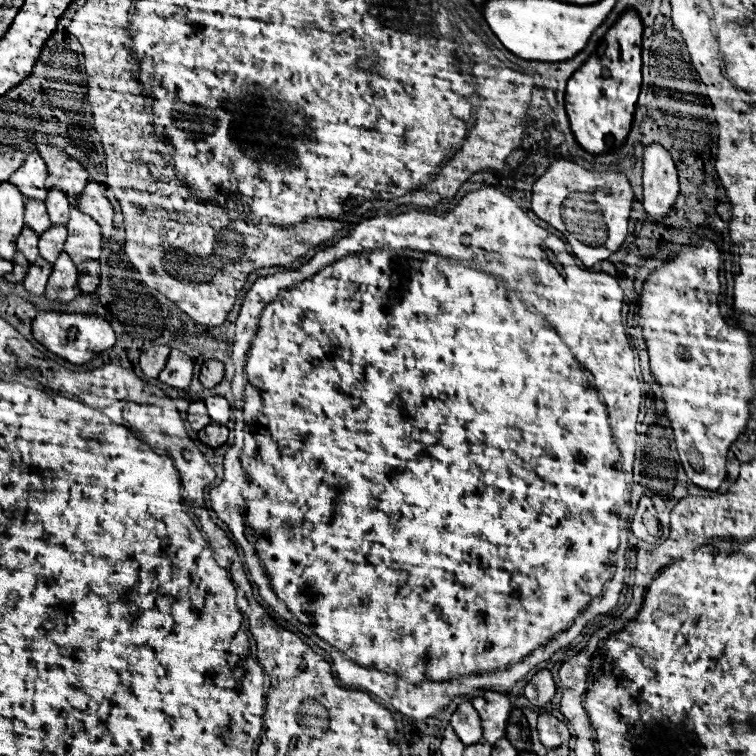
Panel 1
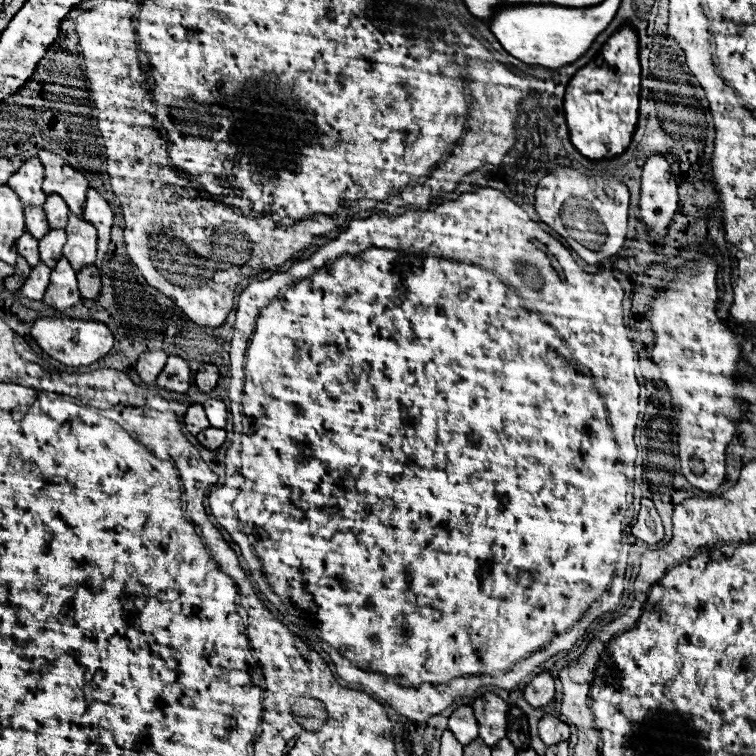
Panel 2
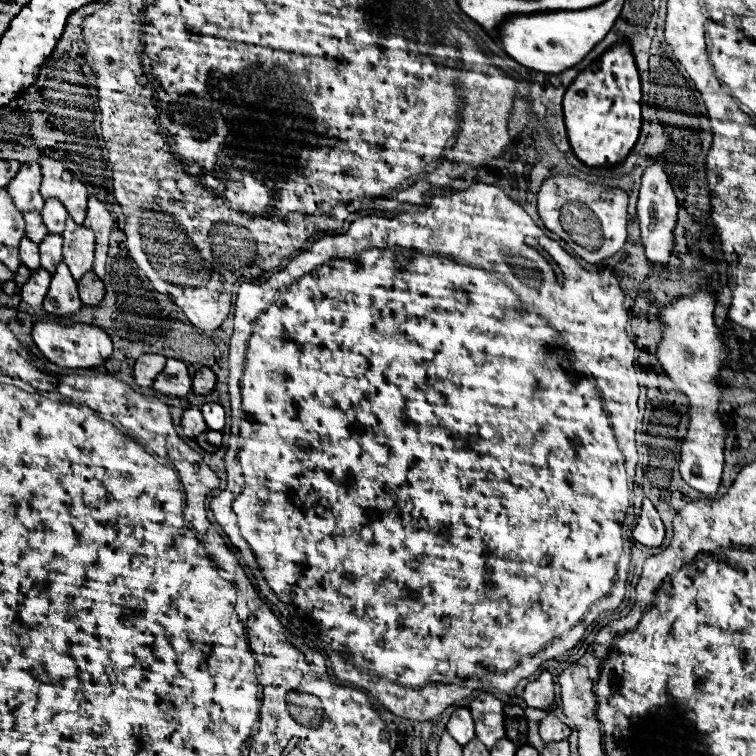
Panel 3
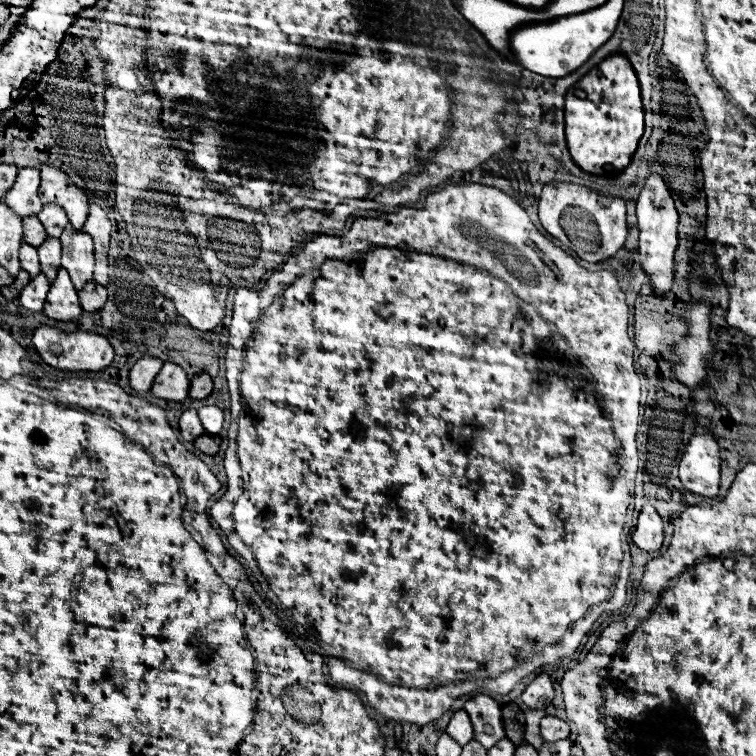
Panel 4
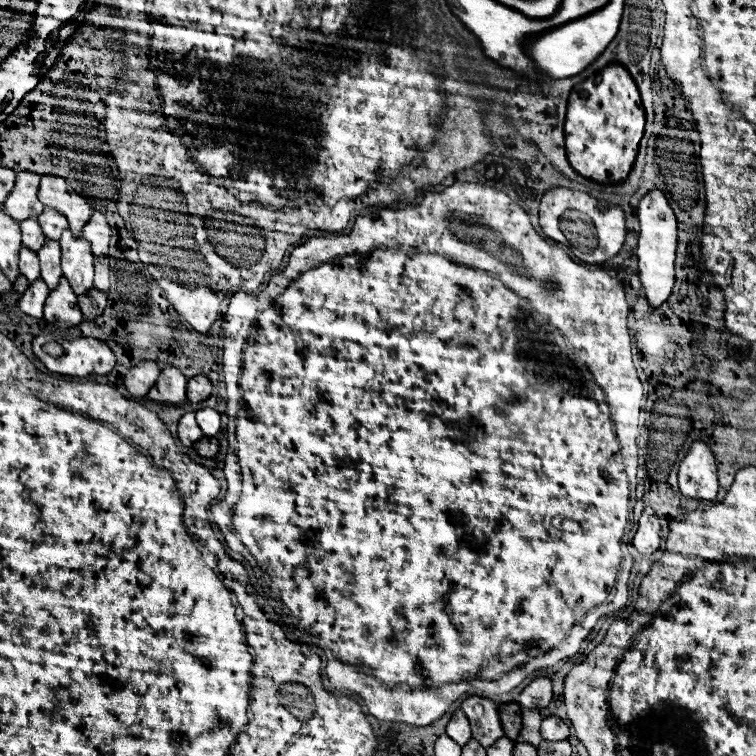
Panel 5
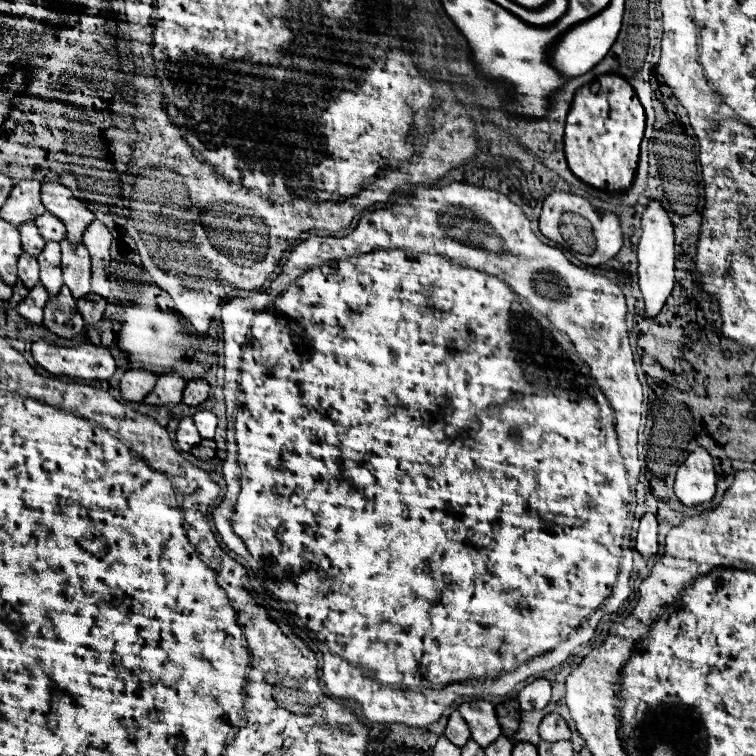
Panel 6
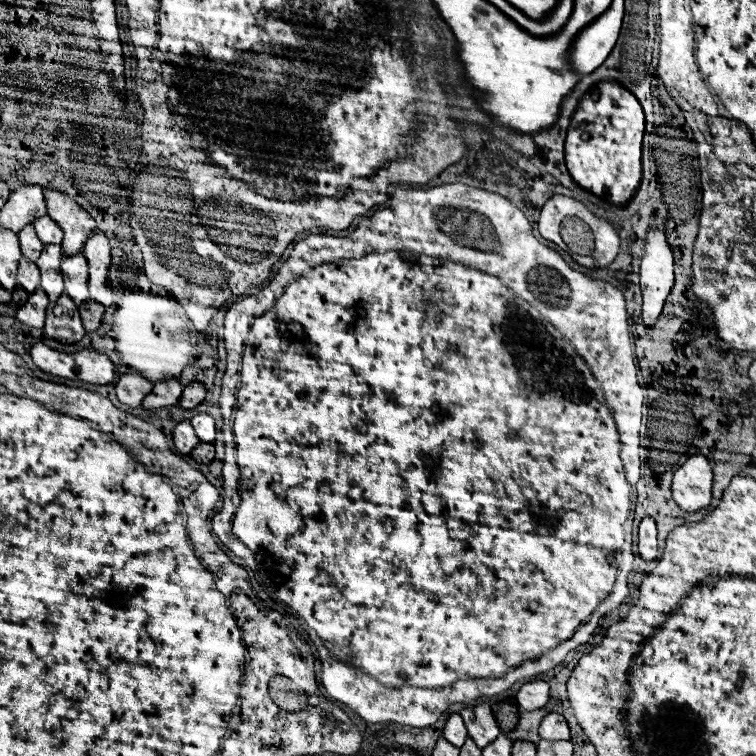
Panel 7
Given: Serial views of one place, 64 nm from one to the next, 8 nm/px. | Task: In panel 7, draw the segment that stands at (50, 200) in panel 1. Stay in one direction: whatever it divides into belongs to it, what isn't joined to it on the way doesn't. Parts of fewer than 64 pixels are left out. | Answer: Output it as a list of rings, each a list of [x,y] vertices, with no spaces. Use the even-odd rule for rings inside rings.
[[[42,216],[42,218],[34,220],[34,228],[36,228],[38,238],[44,244],[62,244],[64,232],[62,232],[62,228],[50,216]]]

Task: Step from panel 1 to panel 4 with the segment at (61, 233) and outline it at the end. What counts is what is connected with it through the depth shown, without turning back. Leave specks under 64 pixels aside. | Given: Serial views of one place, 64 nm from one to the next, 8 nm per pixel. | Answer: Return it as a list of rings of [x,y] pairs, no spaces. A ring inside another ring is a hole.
[[[46,238],[44,244],[38,248],[38,254],[40,254],[42,272],[48,276],[50,282],[54,282],[58,268],[60,268],[60,240],[58,238]]]

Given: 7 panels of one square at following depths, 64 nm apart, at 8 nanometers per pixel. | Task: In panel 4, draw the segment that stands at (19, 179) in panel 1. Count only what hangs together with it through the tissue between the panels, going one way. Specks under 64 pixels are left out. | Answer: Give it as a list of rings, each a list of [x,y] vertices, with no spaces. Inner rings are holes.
[[[20,168],[14,186],[6,192],[4,200],[10,204],[18,216],[32,216],[42,210],[42,202],[38,198],[40,186],[40,170],[38,168]]]

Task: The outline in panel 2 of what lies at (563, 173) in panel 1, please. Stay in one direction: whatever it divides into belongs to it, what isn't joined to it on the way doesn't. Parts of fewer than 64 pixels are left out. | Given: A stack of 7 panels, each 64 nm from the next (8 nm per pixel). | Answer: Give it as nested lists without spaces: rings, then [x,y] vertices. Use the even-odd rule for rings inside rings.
[[[558,166],[556,170],[552,170],[550,174],[546,174],[538,186],[536,186],[536,194],[534,194],[534,208],[540,216],[540,220],[544,224],[548,224],[550,228],[554,228],[560,236],[564,236],[570,244],[570,248],[586,262],[586,264],[598,264],[602,262],[604,258],[610,258],[614,256],[624,240],[626,240],[626,222],[628,222],[628,204],[630,204],[630,192],[626,188],[626,184],[614,180],[614,178],[588,178],[584,174],[580,174],[578,170],[574,168],[568,168],[568,166]],[[572,196],[580,196],[580,198],[586,198],[590,202],[590,206],[596,208],[598,216],[600,216],[600,222],[606,226],[606,242],[602,244],[600,250],[590,250],[586,246],[582,246],[580,242],[576,242],[574,238],[566,236],[566,228],[562,226],[562,220],[560,220],[560,208],[562,204],[572,198]]]

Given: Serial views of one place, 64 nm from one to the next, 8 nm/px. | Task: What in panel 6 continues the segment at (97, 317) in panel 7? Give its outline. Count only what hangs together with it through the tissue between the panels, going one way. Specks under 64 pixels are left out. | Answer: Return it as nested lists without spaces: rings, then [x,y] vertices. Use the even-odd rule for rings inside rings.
[[[86,294],[84,298],[78,300],[78,312],[84,316],[86,324],[96,324],[106,308],[106,298],[98,296],[98,294]]]

